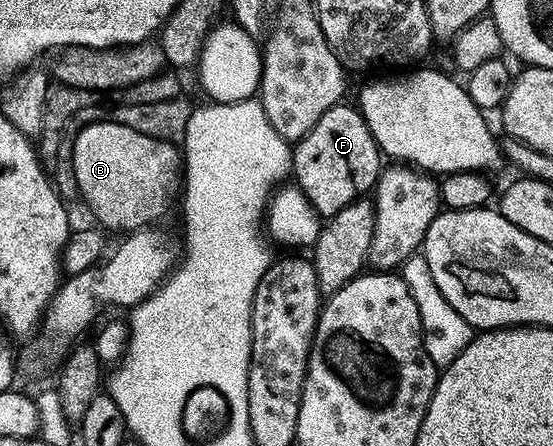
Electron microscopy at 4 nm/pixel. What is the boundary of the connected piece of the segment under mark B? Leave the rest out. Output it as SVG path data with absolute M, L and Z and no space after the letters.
M95 120L89 121L89 126L84 126L76 134L76 139L71 139L70 142L70 170L72 166L72 174L76 177L76 186L80 189L80 194L84 197L84 202L88 205L88 210L97 218L101 227L107 228L109 226L112 230L124 230L123 232L131 232L137 228L148 228L156 222L168 209L172 206L172 201L177 201L178 191L182 186L182 154L179 149L171 142L163 142L162 140L154 140L150 136L142 136L142 132L134 132L134 128L126 128L122 124L114 121L97 122Z

